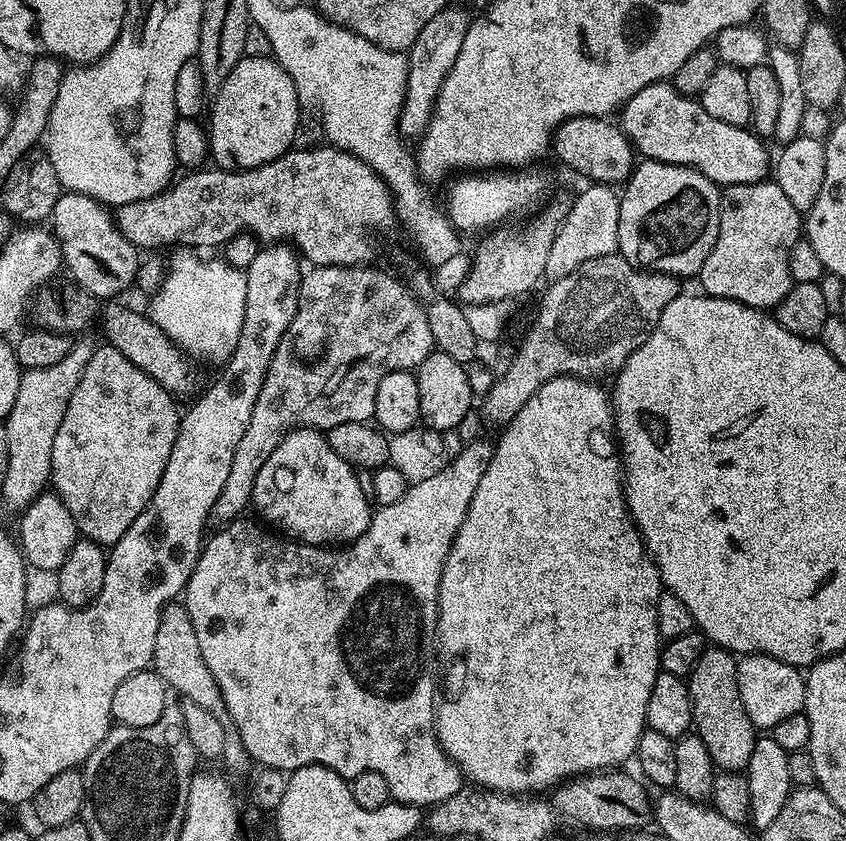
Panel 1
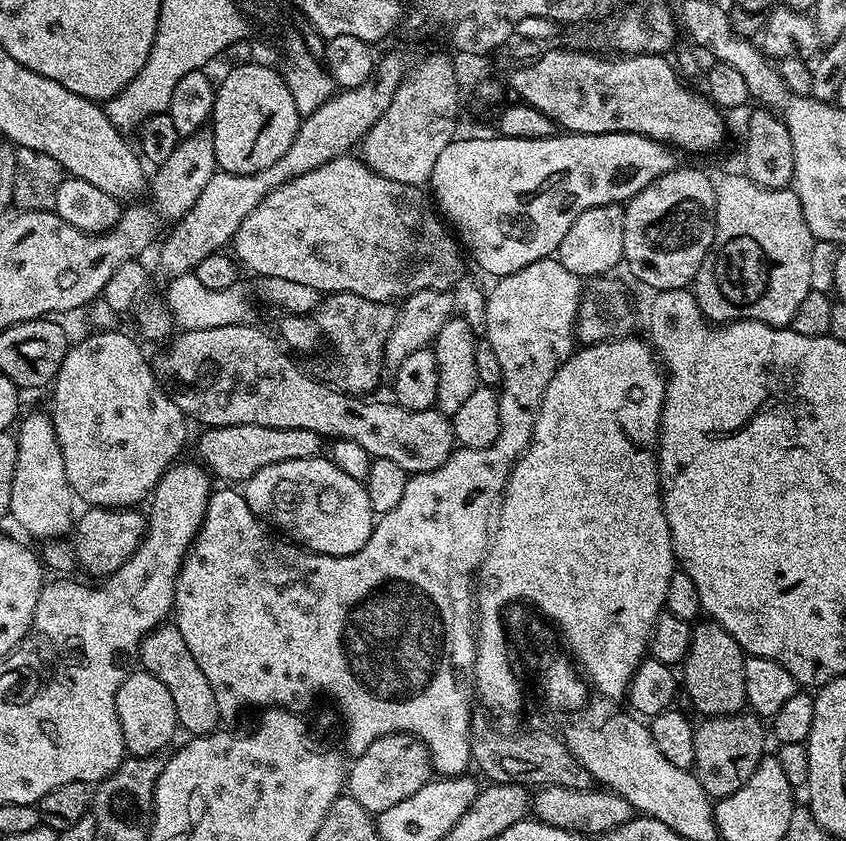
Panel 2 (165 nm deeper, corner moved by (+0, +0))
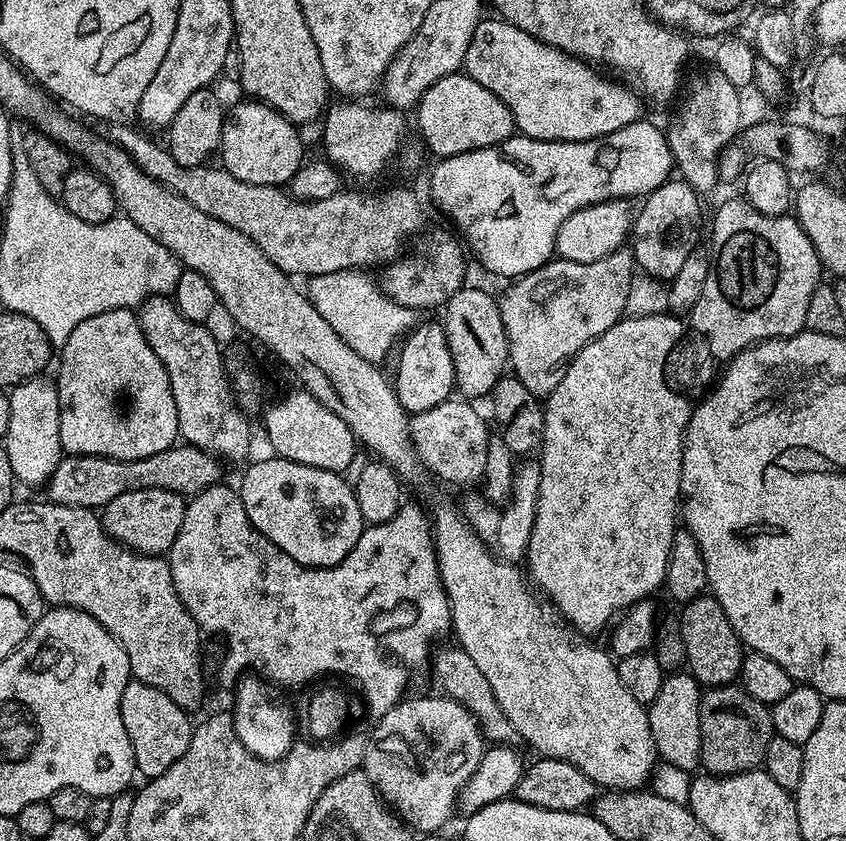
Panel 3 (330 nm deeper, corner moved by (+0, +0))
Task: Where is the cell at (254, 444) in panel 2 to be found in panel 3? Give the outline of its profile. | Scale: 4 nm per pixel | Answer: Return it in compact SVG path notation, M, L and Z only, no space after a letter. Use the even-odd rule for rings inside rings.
M185 443L137 460L68 454L60 459L47 482L47 499L62 506L103 510L107 504L114 502L114 498L118 498L118 494L143 488L161 488L191 498L212 484L221 483L220 467L222 464L217 457L202 451L201 448L195 448L193 444Z

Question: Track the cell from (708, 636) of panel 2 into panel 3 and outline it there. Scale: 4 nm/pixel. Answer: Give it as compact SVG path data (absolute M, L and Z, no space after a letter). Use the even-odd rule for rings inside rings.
M711 594L687 601L683 608L684 613L679 613L678 619L682 642L686 642L686 650L682 656L683 659L688 659L687 671L691 672L705 689L733 683L739 677L746 649L740 643L734 626L730 626L730 618L726 618L726 610L722 610L722 606Z

